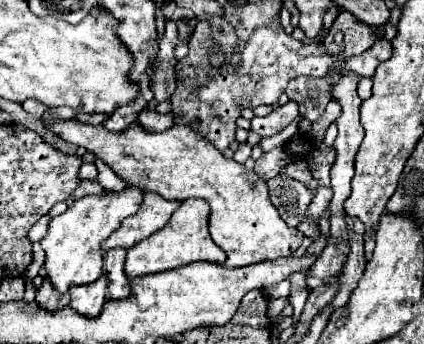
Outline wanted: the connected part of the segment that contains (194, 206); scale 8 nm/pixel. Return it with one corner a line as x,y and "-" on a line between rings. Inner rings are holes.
187,199
181,203
181,207
171,215
167,225
159,229
157,233
141,239
137,245
133,245
127,251
125,259
125,273
129,279
161,273
173,267
181,267
195,261
211,261
211,263
225,263
225,253
221,247
217,247
209,237
209,207
201,199

